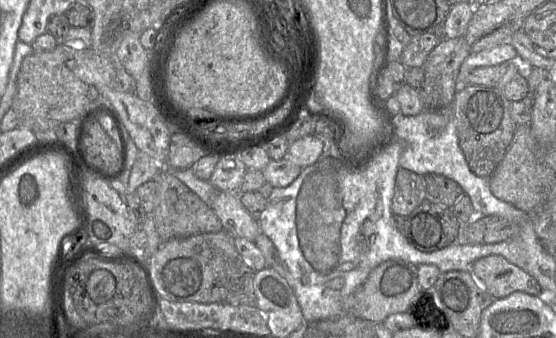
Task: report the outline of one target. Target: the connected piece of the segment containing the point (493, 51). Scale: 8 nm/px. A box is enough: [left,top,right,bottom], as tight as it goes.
[456,43,518,93]

